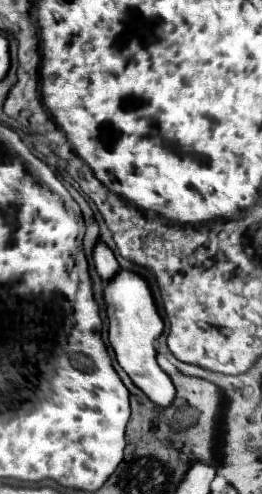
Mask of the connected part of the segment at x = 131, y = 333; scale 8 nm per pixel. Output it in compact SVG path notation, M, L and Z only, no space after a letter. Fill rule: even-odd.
M120 270L118 278L114 282L104 282L104 298L108 304L108 320L110 320L108 340L116 352L118 364L124 368L124 372L130 376L130 380L148 396L148 400L156 408L160 408L160 410L168 408L174 400L176 388L174 388L170 376L156 362L154 342L162 334L164 322L156 310L148 282L134 272Z

